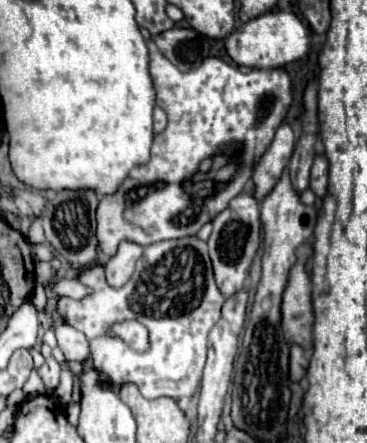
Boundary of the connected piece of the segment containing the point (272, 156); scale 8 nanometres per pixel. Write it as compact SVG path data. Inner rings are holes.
M283 123L277 129L271 147L265 151L259 165L255 167L253 197L257 197L257 201L261 201L273 189L273 185L279 181L283 169L289 163L293 147L295 147L295 133L293 133L291 125Z

